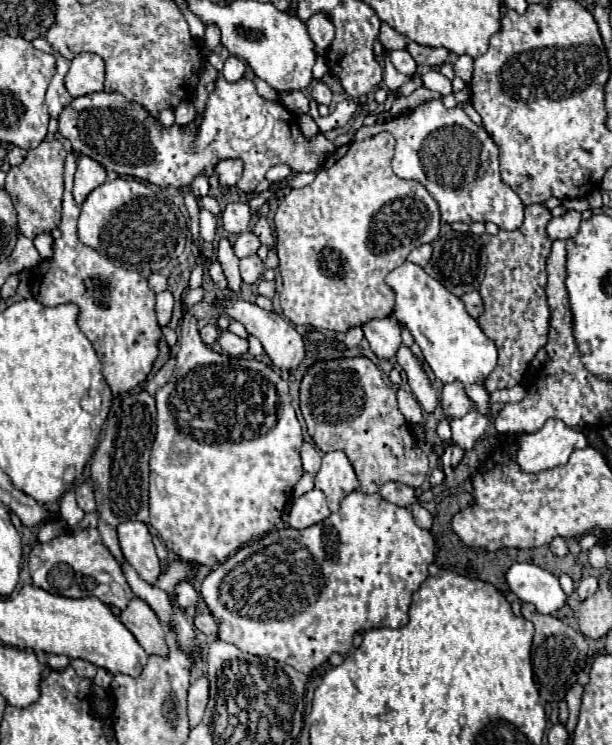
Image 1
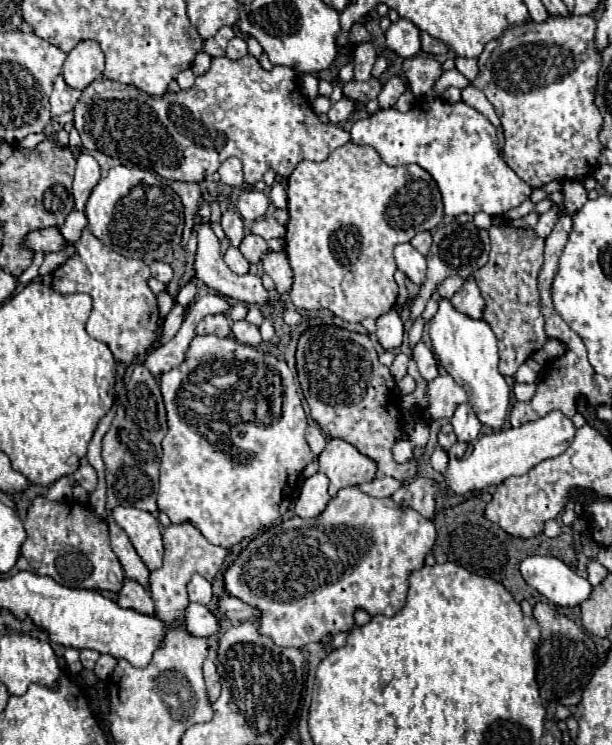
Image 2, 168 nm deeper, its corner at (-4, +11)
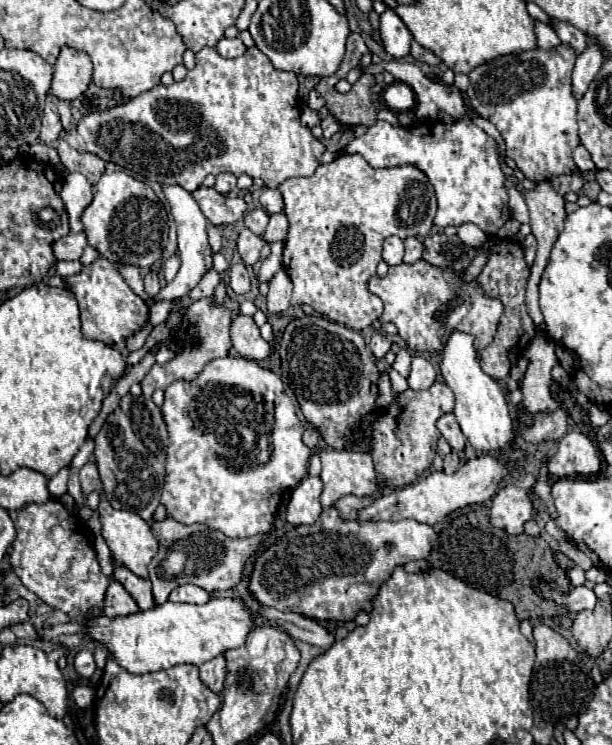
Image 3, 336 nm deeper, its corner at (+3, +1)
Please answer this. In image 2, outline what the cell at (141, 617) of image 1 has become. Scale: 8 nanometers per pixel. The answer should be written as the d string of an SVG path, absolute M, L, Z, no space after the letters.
M129 578L123 582L123 588L119 590L117 604L123 608L133 608L143 614L155 614L151 596L145 592L145 588L141 584L135 584L135 580L129 580Z

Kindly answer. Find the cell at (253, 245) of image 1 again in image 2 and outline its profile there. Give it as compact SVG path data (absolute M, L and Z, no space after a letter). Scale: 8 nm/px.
M265 216L265 218L257 220L257 222L251 226L251 232L263 236L265 240L271 240L271 238L283 238L283 236L285 236L285 226L279 224L273 216Z

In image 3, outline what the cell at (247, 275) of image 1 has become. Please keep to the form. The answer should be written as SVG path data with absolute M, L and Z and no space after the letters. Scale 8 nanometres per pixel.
M244 228L244 230L240 232L238 252L240 252L240 256L242 256L242 260L244 260L246 266L252 266L252 264L256 264L256 262L260 260L260 250L262 250L262 246L264 246L262 238L256 236L256 234L252 234L248 228Z

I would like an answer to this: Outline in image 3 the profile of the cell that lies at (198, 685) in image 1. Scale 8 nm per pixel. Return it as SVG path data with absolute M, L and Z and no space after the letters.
M212 658L212 662L204 662L200 664L200 680L212 690L212 692L220 692L222 690L222 682L224 682L224 664L226 660L220 658Z

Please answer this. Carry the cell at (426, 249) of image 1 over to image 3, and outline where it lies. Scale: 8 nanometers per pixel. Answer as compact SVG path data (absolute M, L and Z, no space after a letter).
M408 238L404 244L406 244L406 254L404 254L404 262L406 264L412 264L412 262L422 258L424 246L422 246L422 242L418 238Z

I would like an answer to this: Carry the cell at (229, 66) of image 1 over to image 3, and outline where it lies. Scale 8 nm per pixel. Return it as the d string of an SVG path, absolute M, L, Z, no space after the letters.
M222 38L222 40L218 42L216 50L218 50L218 54L224 56L224 58L238 58L240 54L246 52L246 46L242 44L240 38L232 38L232 40L230 40L230 38Z

